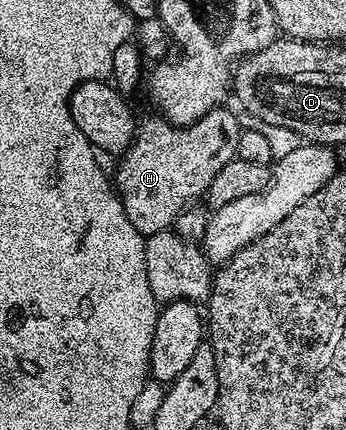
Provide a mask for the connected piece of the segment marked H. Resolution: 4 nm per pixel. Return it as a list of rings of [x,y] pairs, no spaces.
[[[226,108],[208,111],[191,125],[171,125],[158,115],[143,125],[141,122],[134,144],[119,160],[123,161],[118,165],[118,181],[116,177],[116,192],[136,231],[149,235],[170,229],[185,209],[205,198],[220,167],[234,160],[240,126],[238,113]]]

